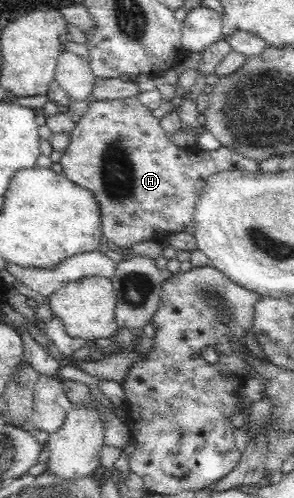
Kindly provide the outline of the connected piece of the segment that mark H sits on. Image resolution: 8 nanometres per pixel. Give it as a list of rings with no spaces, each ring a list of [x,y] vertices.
[[[136,96],[132,98],[124,99],[112,99],[110,101],[96,101],[94,100],[88,110],[82,114],[82,118],[76,123],[76,128],[68,136],[69,145],[66,147],[66,150],[61,156],[60,164],[62,165],[62,173],[66,178],[71,182],[74,182],[77,186],[80,186],[84,189],[90,190],[98,201],[98,206],[100,207],[100,216],[101,216],[101,232],[106,236],[109,244],[113,248],[128,248],[132,244],[140,242],[140,240],[163,240],[175,232],[188,232],[188,234],[194,235],[194,212],[195,204],[200,199],[200,194],[204,191],[208,180],[213,176],[213,174],[226,172],[226,171],[236,171],[242,170],[247,172],[257,172],[257,163],[252,161],[248,157],[238,154],[234,149],[230,149],[225,146],[221,146],[215,151],[213,150],[202,150],[201,152],[190,152],[186,151],[185,148],[178,147],[171,141],[169,134],[166,134],[165,131],[161,128],[161,122],[158,122],[152,116],[152,112],[148,110],[147,107],[144,107],[144,104],[140,103],[140,100]]]

